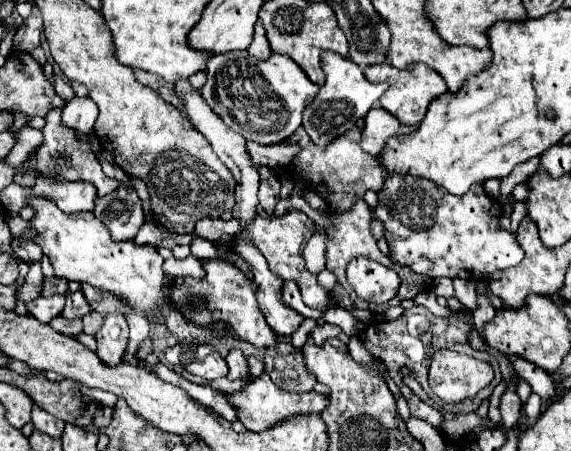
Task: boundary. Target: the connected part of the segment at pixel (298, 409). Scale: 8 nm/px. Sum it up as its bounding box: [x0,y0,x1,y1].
[229,374,329,432]

